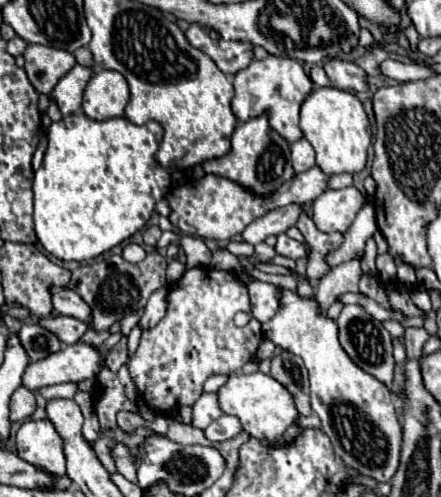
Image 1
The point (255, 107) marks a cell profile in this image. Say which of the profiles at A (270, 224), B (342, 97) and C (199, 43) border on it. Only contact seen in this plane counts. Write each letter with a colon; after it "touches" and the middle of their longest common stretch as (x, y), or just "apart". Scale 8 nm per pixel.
A: apart
B: touches (299, 112)
C: touches (243, 69)

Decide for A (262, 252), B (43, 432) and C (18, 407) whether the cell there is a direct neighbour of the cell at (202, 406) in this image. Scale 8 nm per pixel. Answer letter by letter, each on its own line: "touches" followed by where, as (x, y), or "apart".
A: apart
B: apart
C: apart

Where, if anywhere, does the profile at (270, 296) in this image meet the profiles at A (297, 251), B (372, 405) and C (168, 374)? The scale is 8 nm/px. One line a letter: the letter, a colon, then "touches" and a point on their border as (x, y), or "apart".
A: apart
B: touches (277, 308)
C: touches (249, 297)

